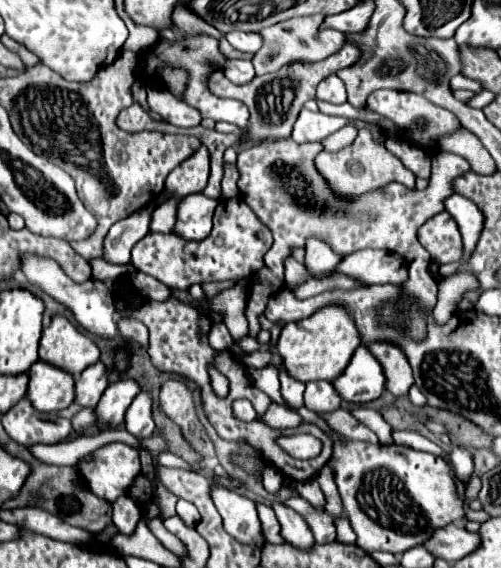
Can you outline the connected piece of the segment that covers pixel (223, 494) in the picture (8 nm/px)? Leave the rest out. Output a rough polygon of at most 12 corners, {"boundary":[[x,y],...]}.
{"boundary":[[212,488],[224,530],[262,550],[256,504],[234,490]]}

